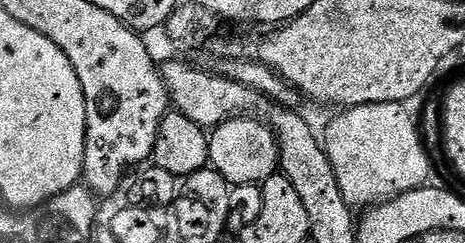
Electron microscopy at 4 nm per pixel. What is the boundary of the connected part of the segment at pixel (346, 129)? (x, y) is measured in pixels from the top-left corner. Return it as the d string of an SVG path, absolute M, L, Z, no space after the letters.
M403 103L350 107L334 114L337 116L330 121L325 135L323 131L325 152L350 207L368 209L379 203L388 203L395 196L430 182L429 155L421 144L417 123L409 109Z

